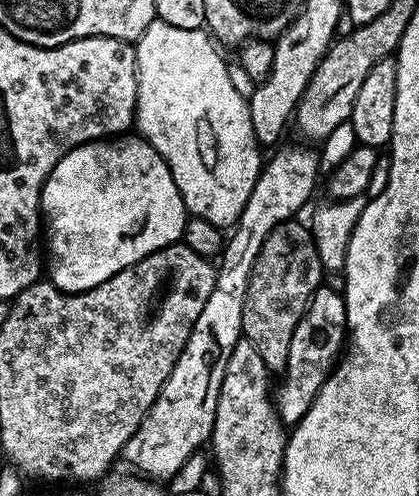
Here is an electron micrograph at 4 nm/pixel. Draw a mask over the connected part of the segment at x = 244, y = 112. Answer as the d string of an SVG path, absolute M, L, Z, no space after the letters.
M161 19L153 21L146 29L146 33L142 33L140 39L135 40L136 49L136 80L138 80L138 93L136 94L136 117L135 126L138 128L139 134L148 140L149 145L166 161L166 165L170 169L170 173L174 177L174 185L178 185L178 193L184 202L185 212L189 216L198 219L209 219L216 227L228 229L239 219L242 209L246 205L246 201L250 197L250 193L254 189L254 181L260 175L262 170L262 158L260 159L261 144L256 142L254 137L254 125L250 121L250 109L248 108L248 100L243 99L234 89L234 85L230 85L230 73L228 72L228 63L223 59L216 50L217 44L210 38L207 30L201 29L174 29L174 25L166 25Z

